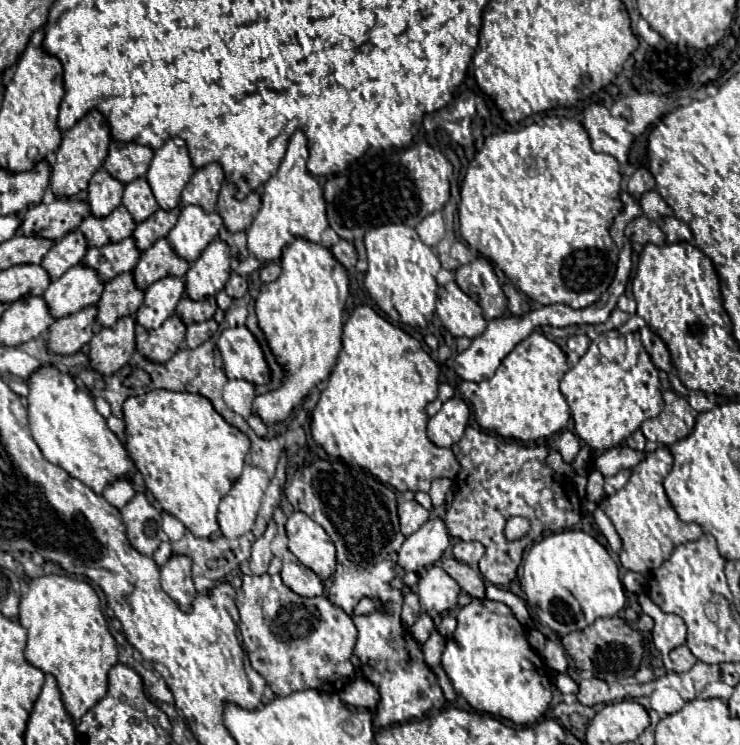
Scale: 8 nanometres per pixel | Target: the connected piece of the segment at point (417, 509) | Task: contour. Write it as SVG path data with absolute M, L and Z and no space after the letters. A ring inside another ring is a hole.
M415 500L399 502L399 522L401 522L401 532L405 536L409 536L411 532L417 532L427 522L427 518L429 518L429 512Z

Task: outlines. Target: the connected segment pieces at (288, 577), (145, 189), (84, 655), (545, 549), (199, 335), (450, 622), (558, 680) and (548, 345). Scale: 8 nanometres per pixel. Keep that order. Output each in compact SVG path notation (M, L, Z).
M285 552L285 556L283 556L281 578L299 596L313 598L313 596L323 594L321 578L315 572L311 572L307 566L303 566L291 552Z
M137 178L125 186L123 206L135 216L135 222L147 220L159 208L145 178Z
M57 574L31 578L27 582L27 592L21 594L19 622L29 632L27 648L25 648L27 662L33 664L35 668L39 668L41 672L49 672L55 676L59 690L61 690L63 704L77 724L79 718L107 694L107 672L113 664L117 664L117 644L101 614L99 596L87 582L77 580L77 578L57 576Z
M564 530L543 538L529 550L523 570L523 592L529 610L535 612L539 622L561 636L583 630L597 618L615 616L625 608L627 598L619 580L617 564L593 536L581 530Z
M205 320L205 322L193 322L187 326L187 344L189 348L197 348L205 340L209 340L217 330L215 320Z
M448 615L441 619L439 626L437 627L438 632L449 639L453 636L453 633L457 627L457 620L454 616Z
M555 674L555 686L563 694L575 694L577 692L577 684L569 678L569 674Z
M533 332L519 342L509 356L501 362L501 368L493 378L479 384L461 382L461 396L471 404L473 414L481 428L491 430L503 438L515 440L539 440L565 430L571 418L569 406L559 390L559 382L571 368L563 350L547 340L543 334Z

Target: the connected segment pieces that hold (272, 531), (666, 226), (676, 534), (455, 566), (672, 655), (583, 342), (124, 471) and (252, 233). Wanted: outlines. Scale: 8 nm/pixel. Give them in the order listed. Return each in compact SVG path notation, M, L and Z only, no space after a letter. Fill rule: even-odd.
M269 520L267 524L267 530L263 532L261 538L257 538L251 546L251 560L249 560L249 568L253 574L265 574L267 572L267 566L273 558L271 554L271 540L277 536L277 524L275 520Z
M675 217L661 218L659 224L661 224L661 230L667 236L667 242L689 242L693 239L693 234L689 226Z
M659 446L657 450L649 452L641 464L637 464L631 470L631 478L629 478L629 484L625 484L625 488L621 488L617 494L609 498L605 496L599 504L623 540L623 550L619 558L623 568L627 570L633 570L639 574L653 572L671 556L675 546L703 536L703 530L697 524L683 524L677 518L675 510L671 508L665 496L663 480L671 468L673 468L673 456L669 448Z
M443 558L441 560L441 568L461 586L463 592L475 596L475 598L483 598L485 596L485 584L479 572L475 572L469 564L463 564L455 558Z
M677 646L667 654L667 668L673 672L687 672L695 662L697 658L691 654L687 646Z
M571 336L571 338L567 340L567 356L569 356L569 360L571 360L573 364L577 364L579 358L587 352L589 342L591 342L591 340L589 340L587 336Z
M47 364L29 376L27 386L29 428L43 456L51 464L61 466L71 478L81 480L97 494L101 494L103 488L119 476L133 474L133 462L125 446L109 430L107 420L95 410L95 402L89 390L77 388L73 376Z
M297 130L291 140L287 154L277 170L265 184L261 192L261 210L257 212L251 228L247 230L247 246L249 252L261 262L277 262L281 258L283 248L295 238L303 236L311 242L321 240L321 232L329 226L325 214L325 198L323 188L317 178L307 170L307 136L303 130Z

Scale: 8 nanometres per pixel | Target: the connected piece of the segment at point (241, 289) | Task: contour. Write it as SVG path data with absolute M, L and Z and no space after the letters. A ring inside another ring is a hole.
M233 272L231 278L229 278L229 282L225 284L225 292L227 292L231 298L241 298L241 296L245 296L245 292L247 292L247 280Z

